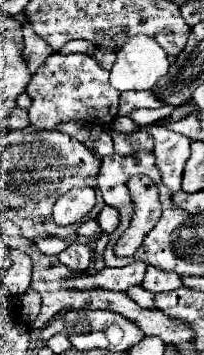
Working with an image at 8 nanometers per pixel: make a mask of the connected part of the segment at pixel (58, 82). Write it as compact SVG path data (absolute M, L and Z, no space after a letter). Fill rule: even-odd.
M61 55L49 56L39 71L31 77L27 85L27 95L31 97L31 107L27 109L31 127L35 129L55 129L57 123L81 119L93 121L99 125L109 125L119 107L119 91L109 83L109 71L101 69L91 55Z

